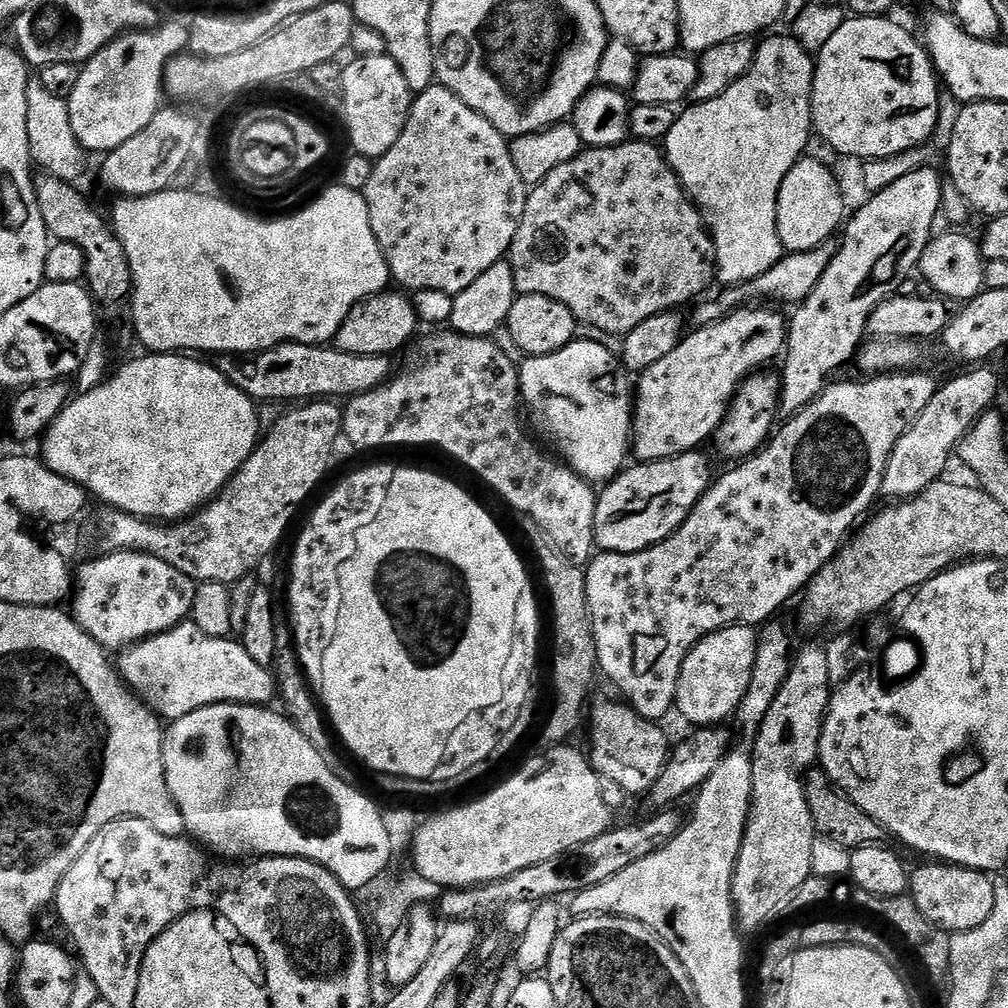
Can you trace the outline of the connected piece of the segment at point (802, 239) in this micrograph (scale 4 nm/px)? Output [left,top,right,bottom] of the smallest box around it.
[776,158,846,253]

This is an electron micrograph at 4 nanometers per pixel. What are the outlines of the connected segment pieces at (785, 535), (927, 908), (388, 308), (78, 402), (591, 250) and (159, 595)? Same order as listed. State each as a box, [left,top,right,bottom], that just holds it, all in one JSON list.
[[584,371,938,722],[910,862,994,934],[334,290,422,356],[42,354,262,522],[506,138,716,337],[71,552,197,650]]

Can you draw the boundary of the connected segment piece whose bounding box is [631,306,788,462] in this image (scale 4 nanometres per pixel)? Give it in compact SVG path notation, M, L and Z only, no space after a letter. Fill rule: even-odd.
M745 306L729 312L718 322L689 331L671 354L662 362L639 373L634 388L634 411L632 414L632 447L635 459L640 462L665 460L678 454L697 451L703 440L711 441L724 415L746 377L757 370L769 367L771 360L779 361L788 343L786 316L775 312L772 306Z

